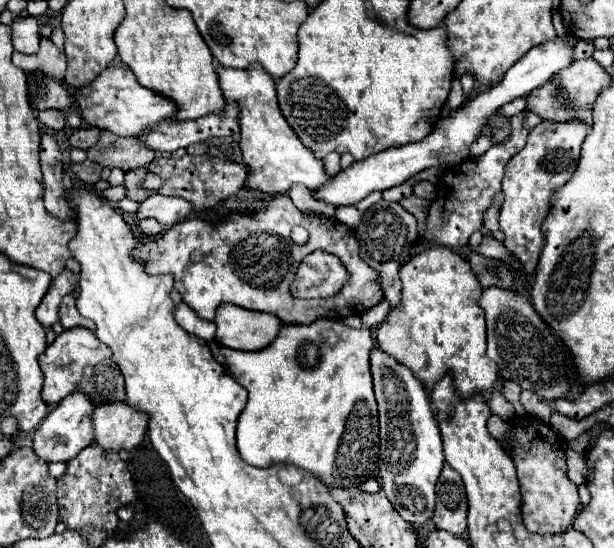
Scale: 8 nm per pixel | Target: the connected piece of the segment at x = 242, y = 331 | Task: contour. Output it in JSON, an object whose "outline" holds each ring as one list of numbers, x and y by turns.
{"outline":[[220,304,216,310,216,342,232,350,262,350,280,330,280,320,272,314,244,310,234,304]]}

